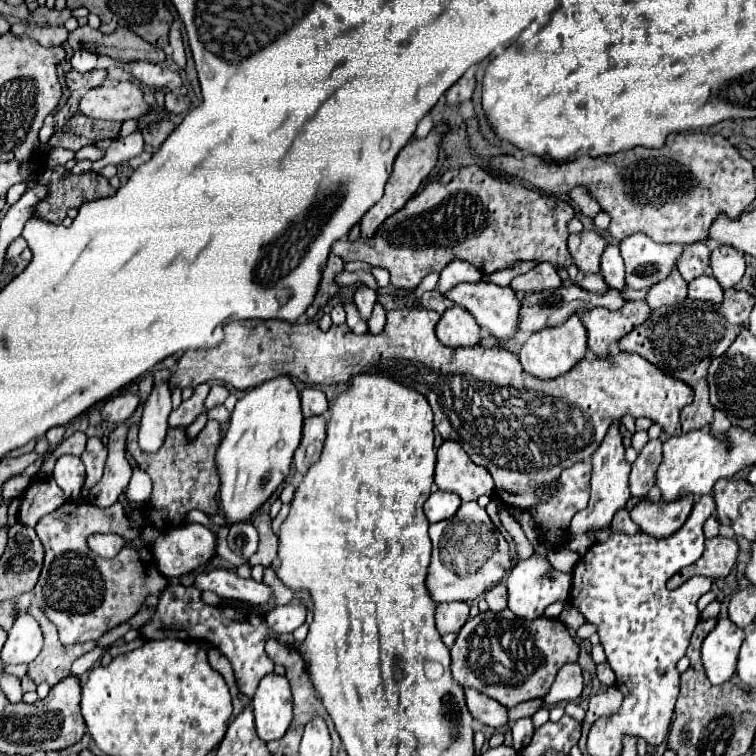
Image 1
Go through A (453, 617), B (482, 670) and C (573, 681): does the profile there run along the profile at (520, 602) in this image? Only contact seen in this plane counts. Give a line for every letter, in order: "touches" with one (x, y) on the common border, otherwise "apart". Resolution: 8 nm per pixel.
A: apart
B: touches (520, 616)
C: apart

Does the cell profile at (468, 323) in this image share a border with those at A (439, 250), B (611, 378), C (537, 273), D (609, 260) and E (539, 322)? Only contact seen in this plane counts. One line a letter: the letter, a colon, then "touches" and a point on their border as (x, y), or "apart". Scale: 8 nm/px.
A: apart
B: touches (446, 344)
C: apart
D: apart
E: apart

